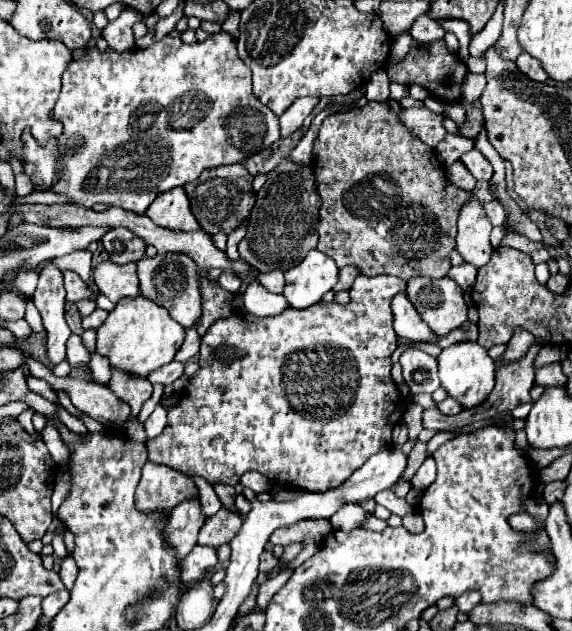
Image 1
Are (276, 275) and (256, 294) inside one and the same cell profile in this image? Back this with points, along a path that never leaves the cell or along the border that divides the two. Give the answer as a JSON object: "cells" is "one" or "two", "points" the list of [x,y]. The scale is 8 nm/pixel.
{"cells":"two","points":[[256,281],[259,281],[259,284],[262,284],[267,290],[273,292],[273,294],[282,293]]}

